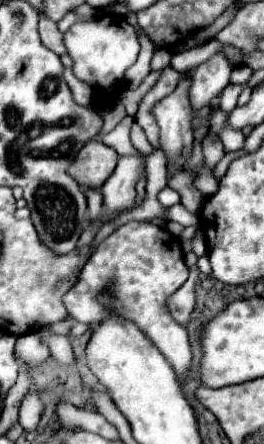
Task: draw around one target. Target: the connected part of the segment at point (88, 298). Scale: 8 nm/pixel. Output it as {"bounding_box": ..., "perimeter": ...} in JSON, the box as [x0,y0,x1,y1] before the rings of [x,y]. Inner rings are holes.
{"bounding_box":[63,222,191,380],"perimeter":[[[125,222],[103,240],[95,254],[87,260],[81,274],[73,286],[65,292],[63,304],[67,308],[69,320],[83,322],[87,326],[97,326],[99,320],[107,318],[109,312],[95,298],[99,292],[109,290],[113,294],[113,306],[117,312],[133,320],[149,338],[155,342],[159,352],[175,368],[177,376],[185,380],[191,372],[191,346],[185,326],[177,324],[167,308],[167,300],[177,292],[189,278],[189,268],[185,264],[181,240],[173,236],[167,228],[159,228],[151,222]]]}

